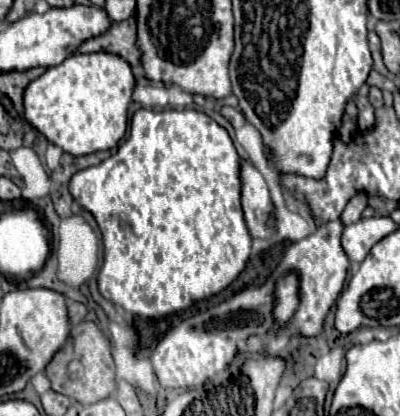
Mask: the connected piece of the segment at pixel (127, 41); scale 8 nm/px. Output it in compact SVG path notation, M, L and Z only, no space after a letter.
M130 17L126 21L114 23L106 33L98 37L90 37L80 43L76 53L114 53L128 61L132 67L140 65L140 51L136 47L136 19Z

